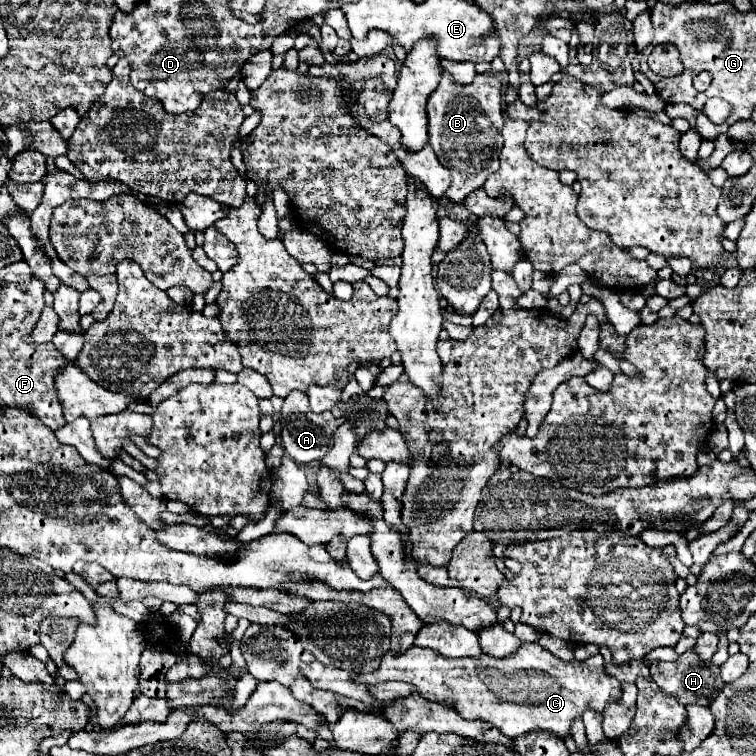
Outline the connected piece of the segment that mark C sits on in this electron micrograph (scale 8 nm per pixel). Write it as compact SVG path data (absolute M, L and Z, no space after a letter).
M521 643L509 659L493 659L489 655L449 659L433 649L413 645L401 655L387 651L379 669L359 673L353 681L363 685L403 681L413 687L413 693L425 699L441 701L443 697L451 697L463 719L491 721L511 739L535 729L545 729L565 739L571 721L581 717L585 709L603 713L605 705L617 701L621 695L619 681L605 671L601 655L589 657L587 661L573 659L565 663L539 643Z

